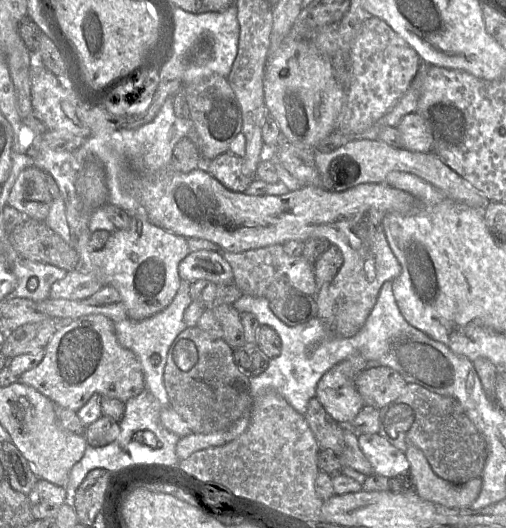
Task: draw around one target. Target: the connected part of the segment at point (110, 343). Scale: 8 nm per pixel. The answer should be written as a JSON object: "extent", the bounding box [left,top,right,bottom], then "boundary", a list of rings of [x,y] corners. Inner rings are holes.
{"extent":[19,314,145,412],"boundary":[[[102,314],[83,316],[60,327],[44,347],[42,361],[25,371],[19,381],[35,388],[55,405],[75,412],[94,394],[125,403],[145,388],[140,361],[119,344],[114,322]]]}

